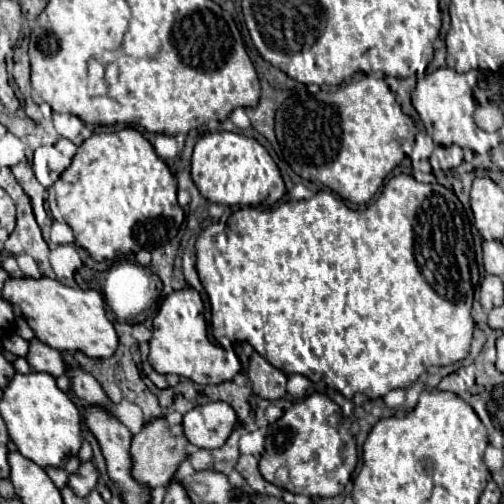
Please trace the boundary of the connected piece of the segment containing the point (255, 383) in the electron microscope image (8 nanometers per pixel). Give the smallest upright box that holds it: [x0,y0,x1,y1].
[247,353,287,401]

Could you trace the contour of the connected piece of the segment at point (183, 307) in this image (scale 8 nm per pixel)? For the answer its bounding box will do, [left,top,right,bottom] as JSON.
[149,287,241,385]

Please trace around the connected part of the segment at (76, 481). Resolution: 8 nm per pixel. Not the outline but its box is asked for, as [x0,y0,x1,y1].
[69,461,97,497]

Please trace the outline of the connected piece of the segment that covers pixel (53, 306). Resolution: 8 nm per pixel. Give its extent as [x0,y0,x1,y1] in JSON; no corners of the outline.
[3,279,119,359]

